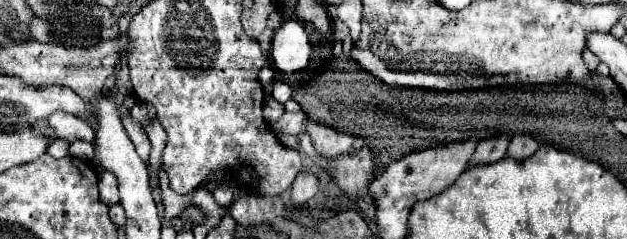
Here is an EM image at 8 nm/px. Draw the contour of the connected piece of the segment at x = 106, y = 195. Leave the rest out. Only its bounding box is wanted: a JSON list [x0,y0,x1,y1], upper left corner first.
[99,172,119,204]

